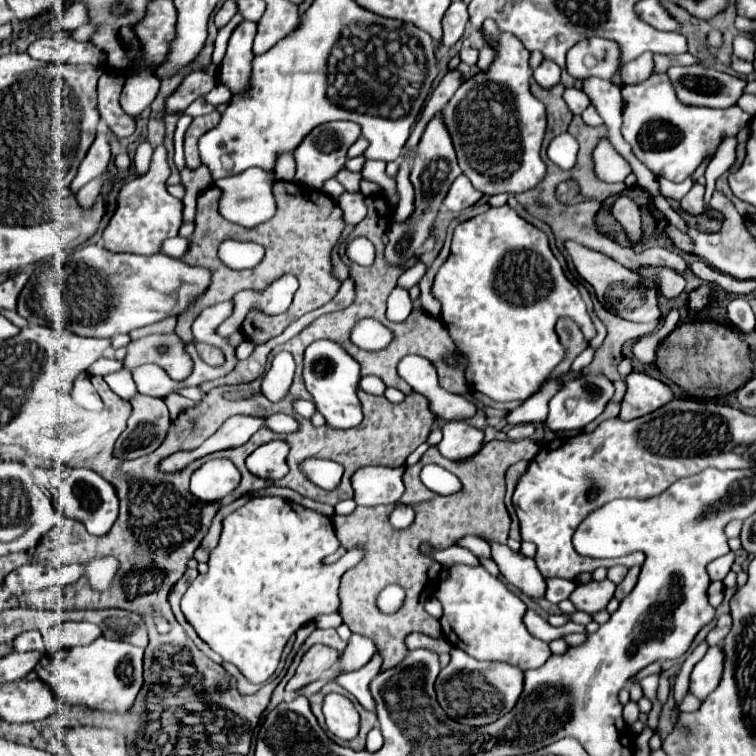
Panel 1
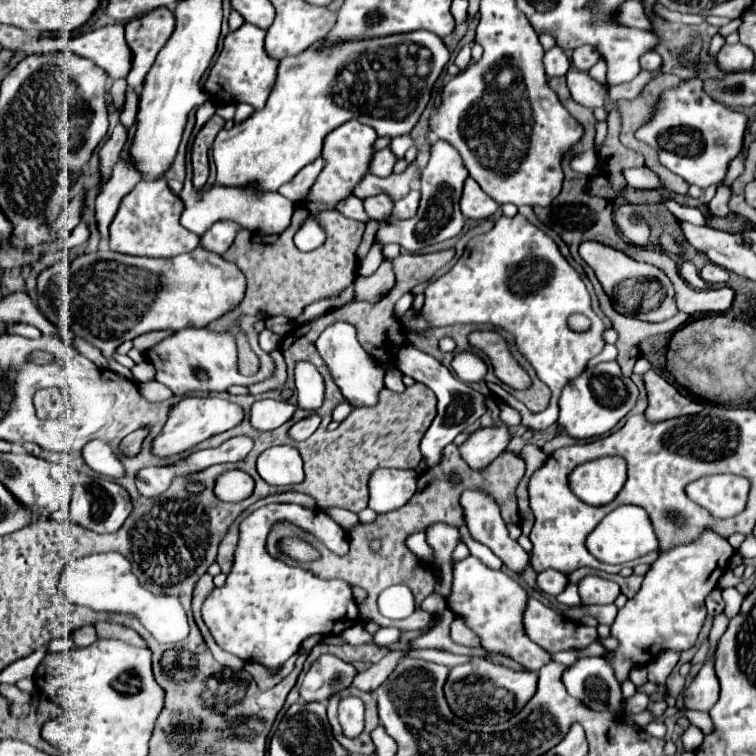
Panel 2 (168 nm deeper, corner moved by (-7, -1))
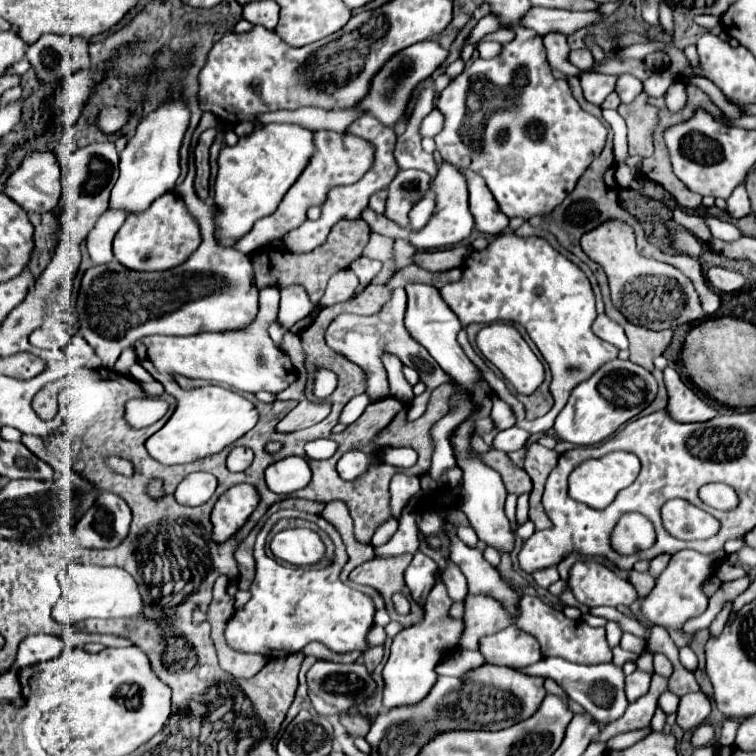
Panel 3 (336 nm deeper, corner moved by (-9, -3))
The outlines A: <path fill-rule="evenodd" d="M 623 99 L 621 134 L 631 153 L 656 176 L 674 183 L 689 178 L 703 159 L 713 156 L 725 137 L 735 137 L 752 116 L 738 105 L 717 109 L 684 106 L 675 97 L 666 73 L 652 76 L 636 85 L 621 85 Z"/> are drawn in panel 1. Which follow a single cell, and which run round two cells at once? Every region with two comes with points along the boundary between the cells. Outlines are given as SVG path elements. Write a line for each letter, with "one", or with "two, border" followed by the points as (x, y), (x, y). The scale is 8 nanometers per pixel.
A: one

